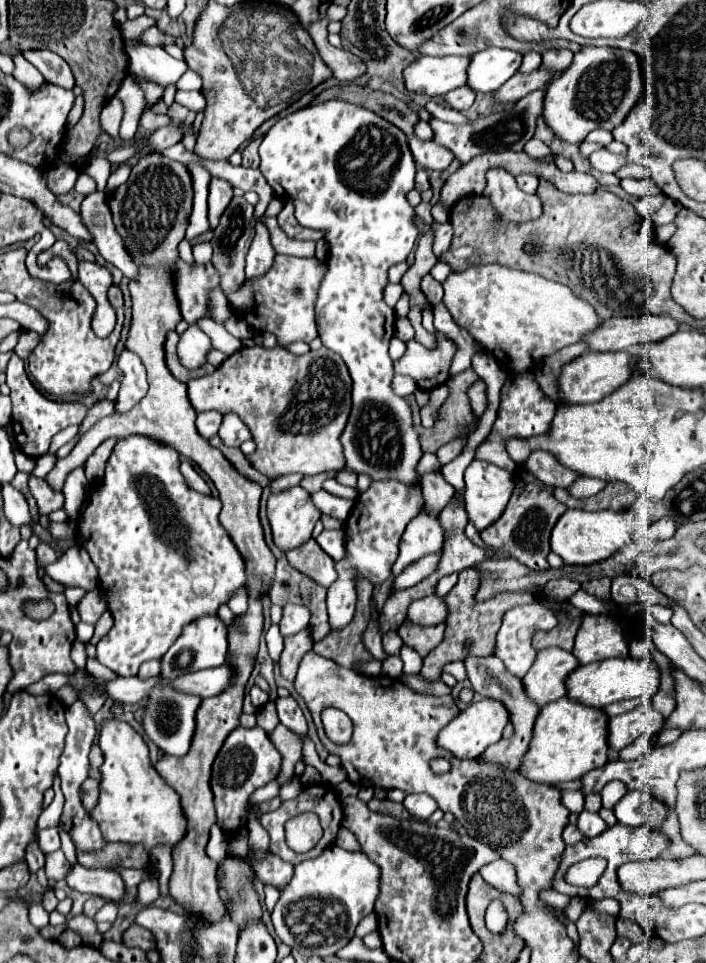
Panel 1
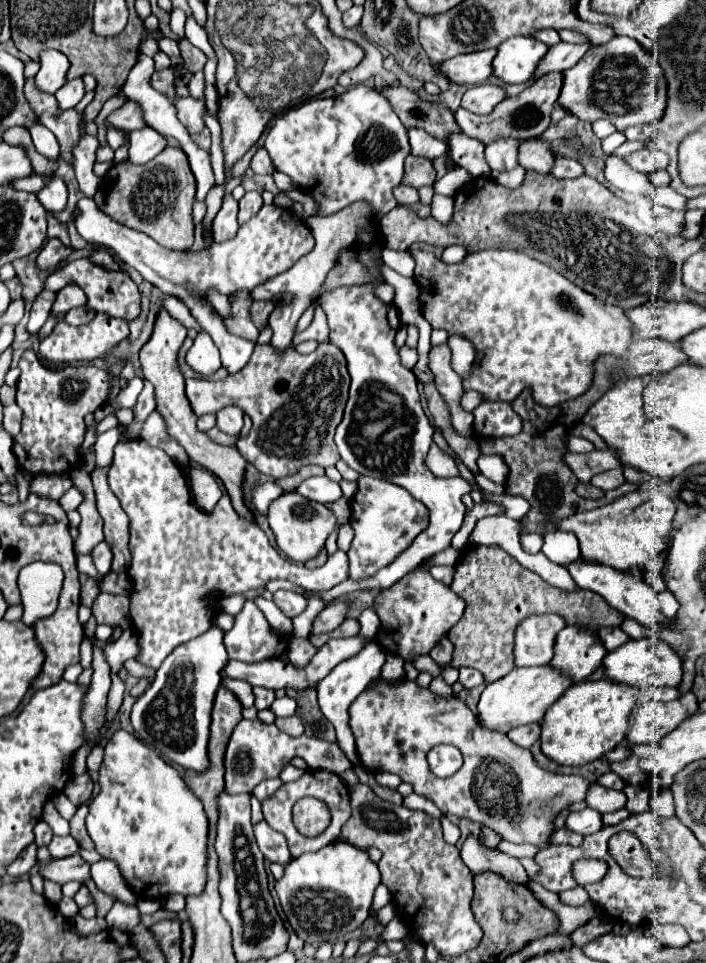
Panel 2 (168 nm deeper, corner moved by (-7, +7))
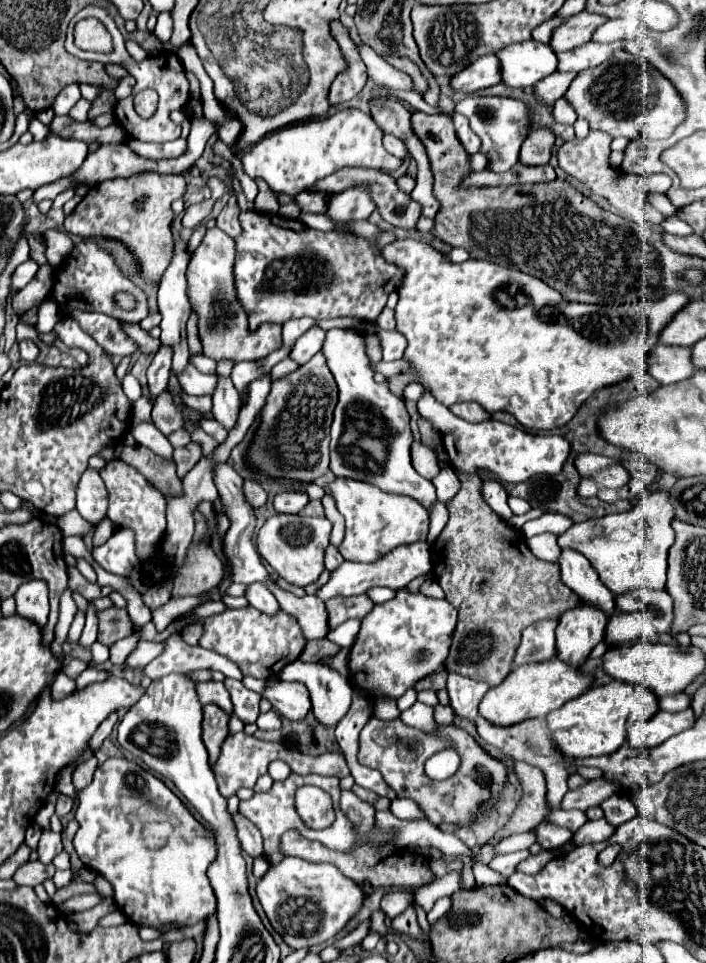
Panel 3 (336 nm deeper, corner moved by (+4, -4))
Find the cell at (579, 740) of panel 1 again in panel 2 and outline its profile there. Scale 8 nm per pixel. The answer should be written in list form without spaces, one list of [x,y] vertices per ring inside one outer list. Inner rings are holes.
[[[611,680],[569,686],[543,716],[539,738],[543,754],[561,766],[583,766],[603,758],[625,738],[627,718],[635,706],[637,694],[639,690]]]

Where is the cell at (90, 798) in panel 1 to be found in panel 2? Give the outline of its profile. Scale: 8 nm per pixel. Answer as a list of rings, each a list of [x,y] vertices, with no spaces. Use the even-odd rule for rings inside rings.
[[[85,772],[85,774],[79,774],[79,776],[73,776],[69,780],[69,784],[65,786],[65,794],[67,798],[75,804],[75,806],[81,806],[81,804],[87,804],[89,798],[93,796],[93,780],[91,776]]]

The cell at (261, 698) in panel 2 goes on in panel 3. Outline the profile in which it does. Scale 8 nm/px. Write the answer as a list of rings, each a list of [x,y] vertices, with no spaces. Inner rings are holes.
[[[224,679],[224,685],[230,691],[230,699],[232,699],[232,705],[234,705],[234,715],[238,719],[242,719],[244,723],[256,723],[256,719],[260,715],[258,703],[260,703],[262,697],[258,693],[246,689],[242,685],[242,681],[236,681],[236,679]]]

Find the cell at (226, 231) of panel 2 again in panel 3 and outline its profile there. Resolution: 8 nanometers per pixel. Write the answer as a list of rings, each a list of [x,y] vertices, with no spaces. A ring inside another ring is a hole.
[[[218,227],[208,229],[204,241],[194,251],[190,267],[186,271],[188,283],[188,299],[192,311],[198,313],[198,337],[204,347],[204,355],[220,361],[230,359],[232,363],[240,361],[260,361],[272,351],[282,347],[282,325],[264,323],[256,331],[248,327],[248,315],[236,299],[234,287],[234,259],[236,259],[236,243]]]

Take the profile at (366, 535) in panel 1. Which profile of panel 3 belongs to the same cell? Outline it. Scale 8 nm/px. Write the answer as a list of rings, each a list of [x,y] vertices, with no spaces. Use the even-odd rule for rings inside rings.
[[[336,477],[332,483],[328,483],[324,491],[326,495],[334,497],[336,509],[346,521],[346,537],[340,545],[340,553],[348,561],[374,563],[382,555],[386,555],[386,551],[392,551],[398,545],[426,541],[428,511],[422,507],[420,501],[412,497],[386,493],[372,483],[342,477]]]

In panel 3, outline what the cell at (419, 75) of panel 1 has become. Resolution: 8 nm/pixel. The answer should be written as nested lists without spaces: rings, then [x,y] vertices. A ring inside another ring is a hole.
[[[484,55],[482,59],[476,59],[466,71],[460,71],[456,77],[452,77],[452,89],[462,93],[474,93],[492,85],[498,85],[502,81],[500,61],[496,55]]]

